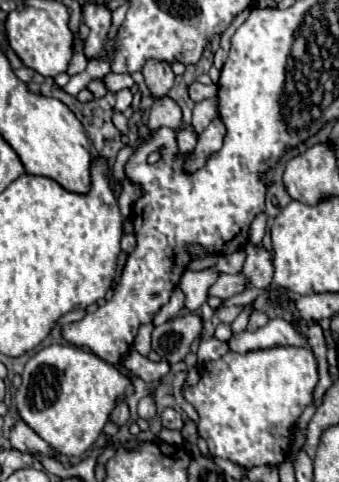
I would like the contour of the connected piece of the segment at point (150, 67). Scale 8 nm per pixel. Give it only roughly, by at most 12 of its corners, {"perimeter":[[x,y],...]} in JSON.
{"perimeter":[[148,60],[142,68],[154,98],[174,86],[168,62]]}

